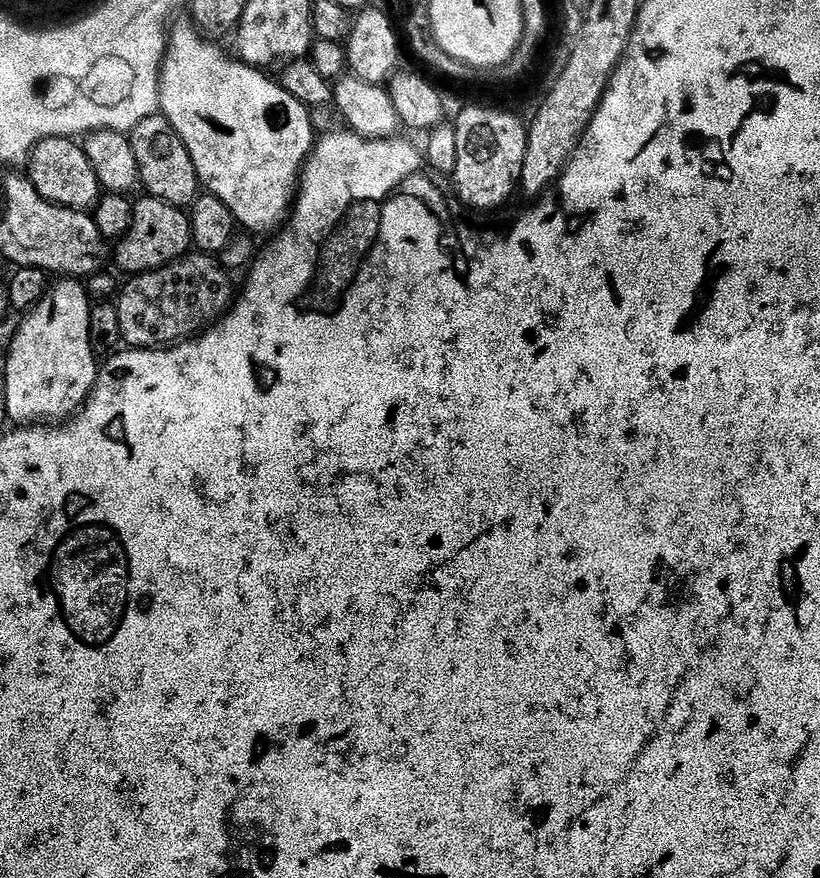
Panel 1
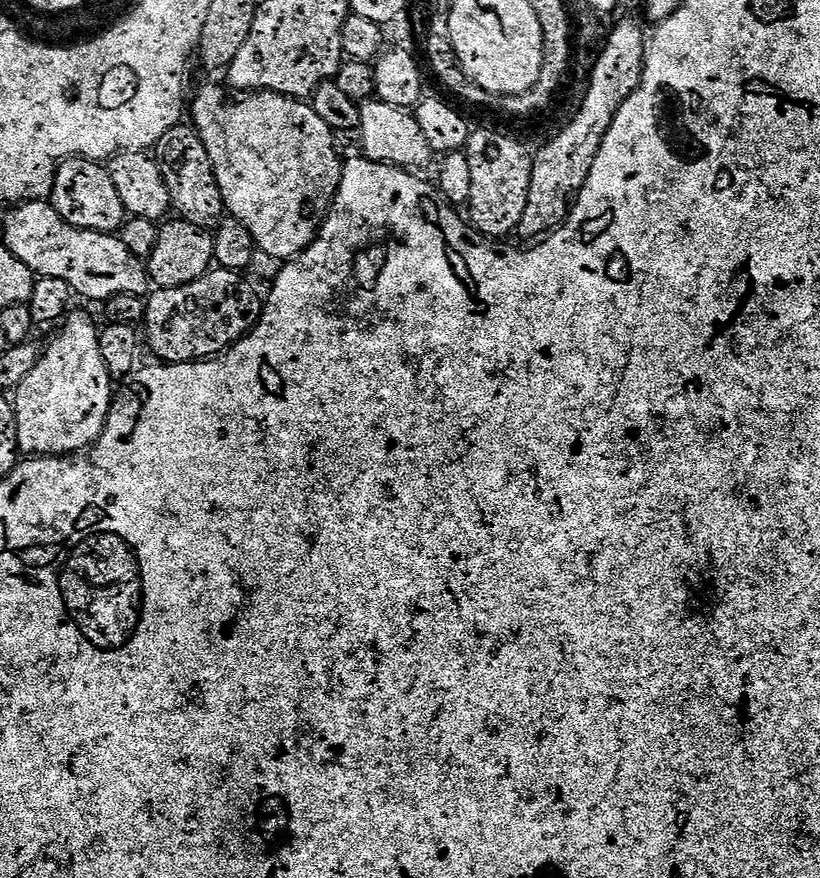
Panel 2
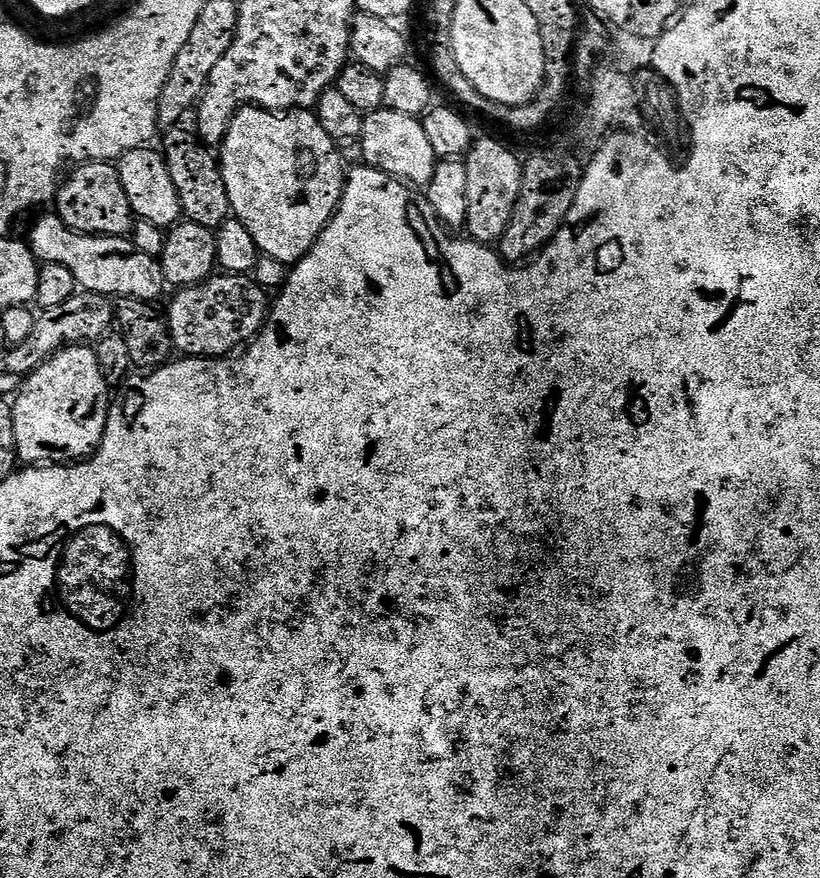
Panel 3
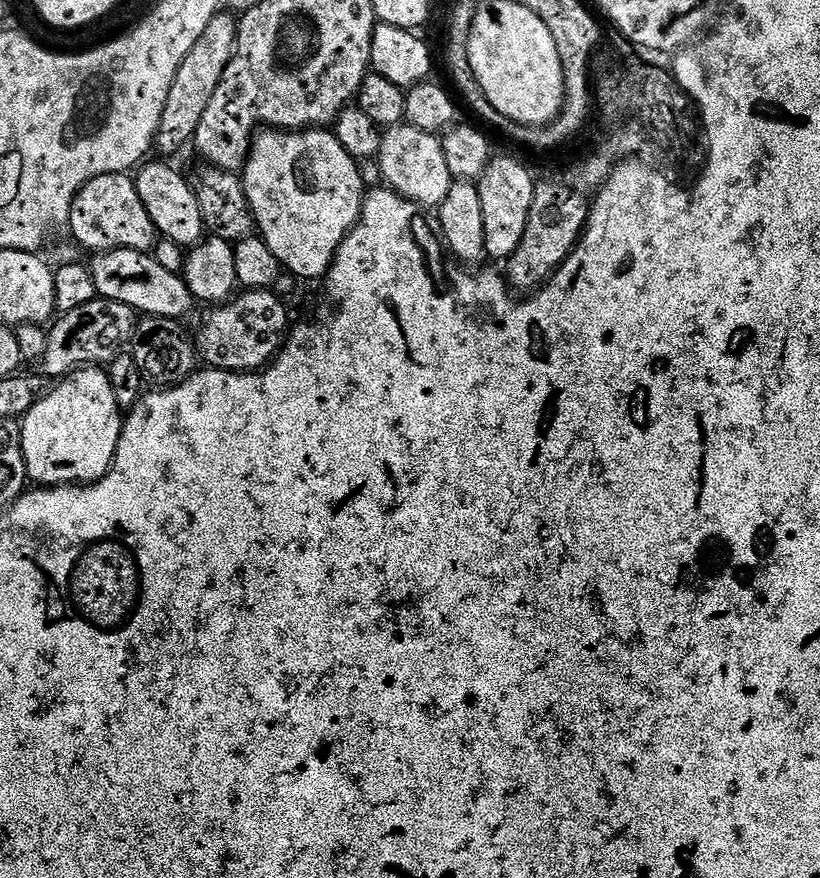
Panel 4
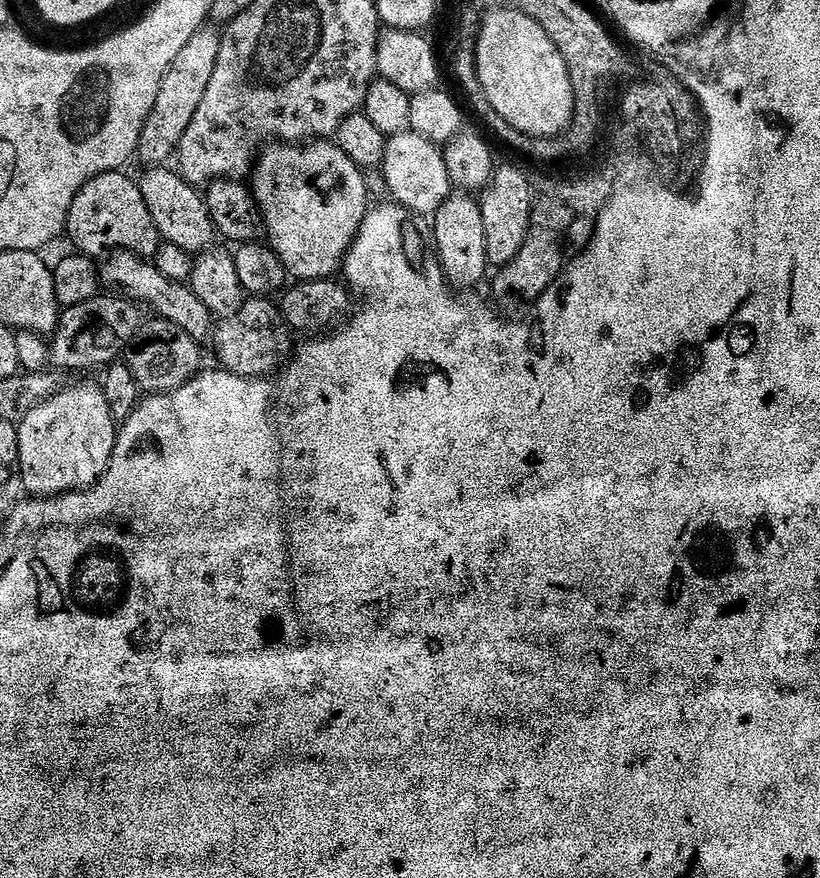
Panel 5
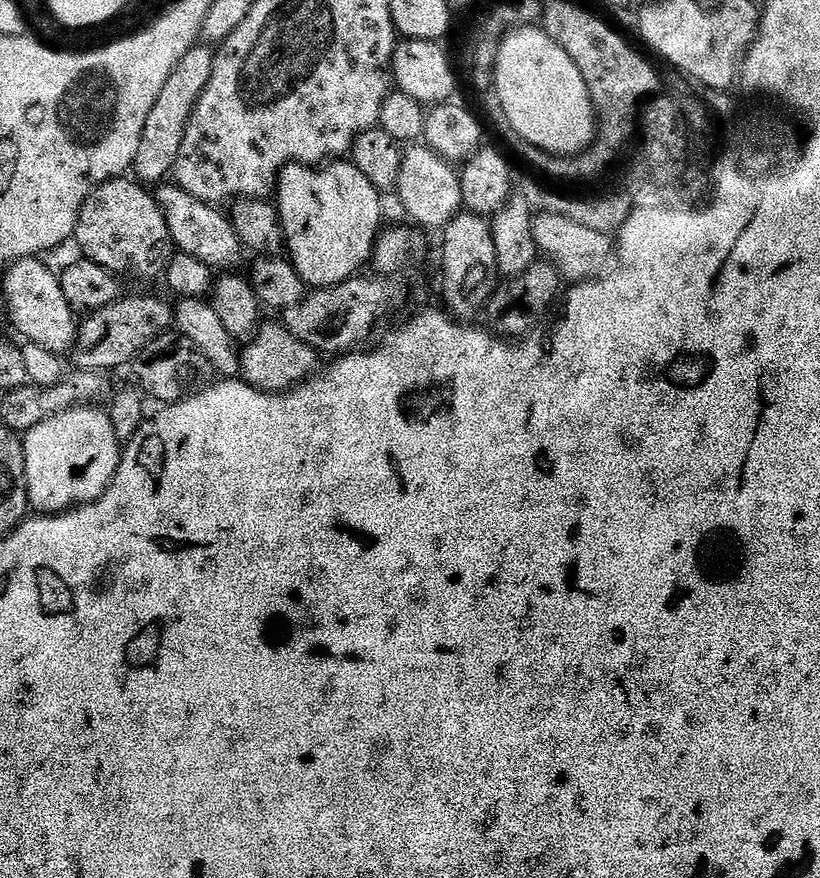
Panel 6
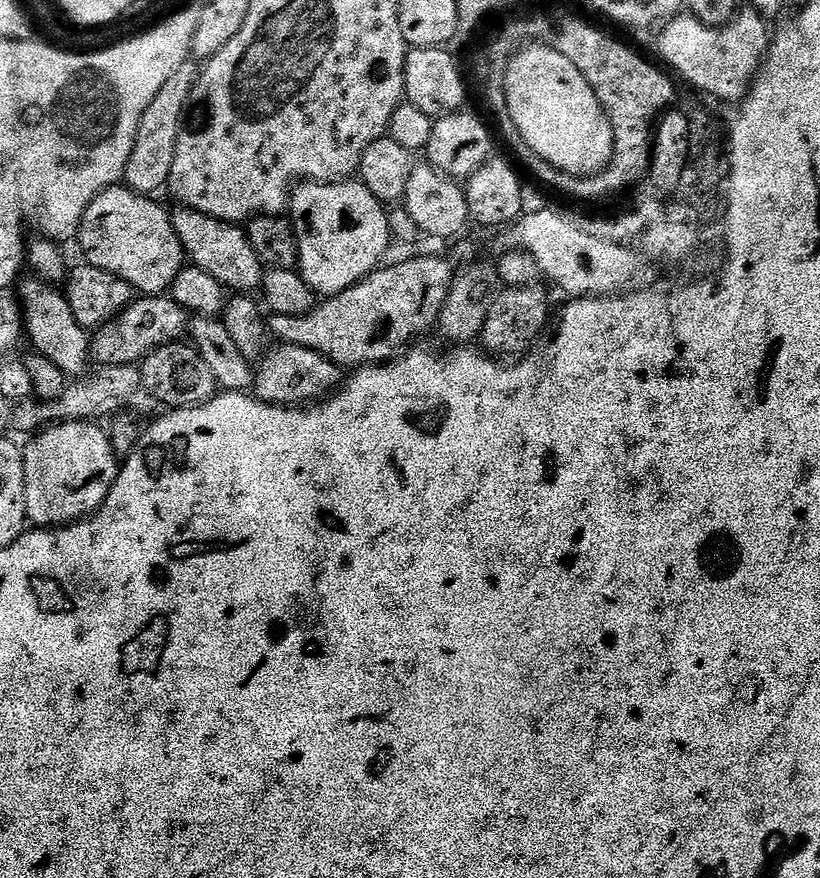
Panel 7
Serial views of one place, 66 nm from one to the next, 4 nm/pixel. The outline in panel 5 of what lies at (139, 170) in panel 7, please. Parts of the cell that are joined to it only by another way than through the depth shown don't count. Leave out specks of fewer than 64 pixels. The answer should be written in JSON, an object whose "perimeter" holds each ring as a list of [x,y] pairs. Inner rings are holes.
{"perimeter":[[[202,27],[174,59],[141,132],[138,160],[140,158],[144,166],[164,166],[169,163],[171,156],[173,159],[177,155],[182,134],[186,134],[186,126],[190,126],[194,113],[198,111],[198,102],[202,102],[202,94],[206,94],[206,86],[210,86],[210,78],[214,78],[221,39],[221,33],[215,27]]]}

